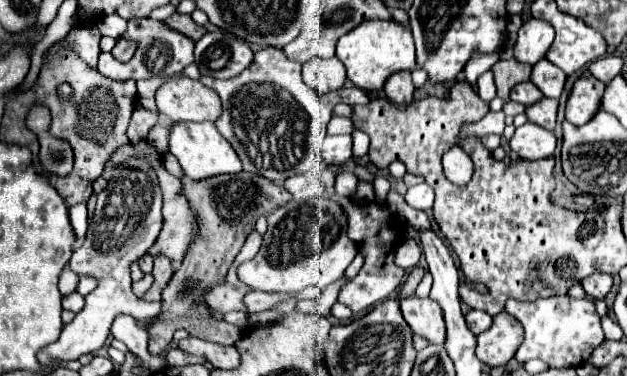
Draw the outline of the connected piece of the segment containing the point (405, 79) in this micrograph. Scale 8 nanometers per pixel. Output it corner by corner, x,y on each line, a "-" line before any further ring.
397,71
393,73
385,87
383,87
387,99
395,105
409,105
413,101
413,93
415,93
415,87
413,87
413,81
411,81
411,71

